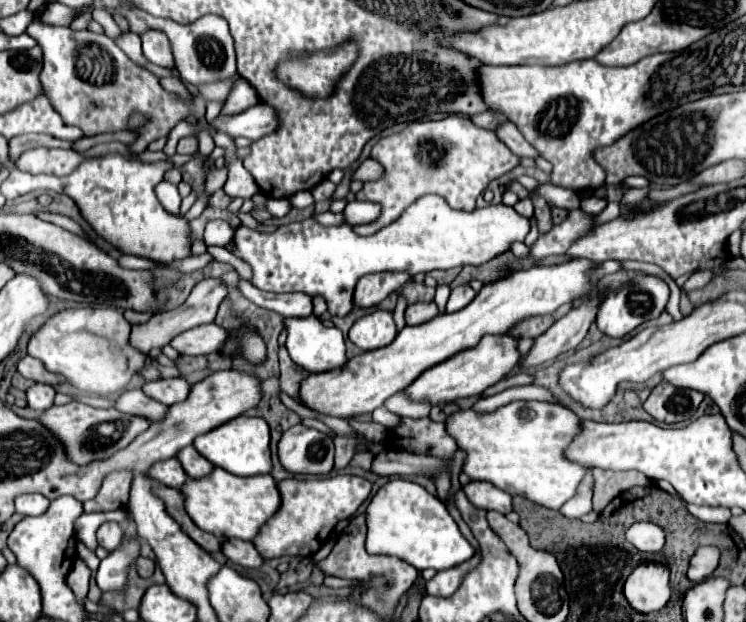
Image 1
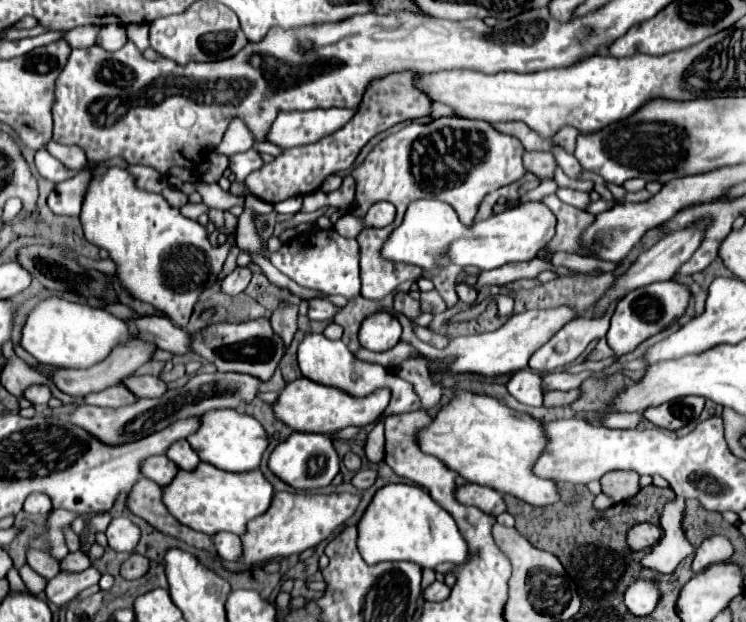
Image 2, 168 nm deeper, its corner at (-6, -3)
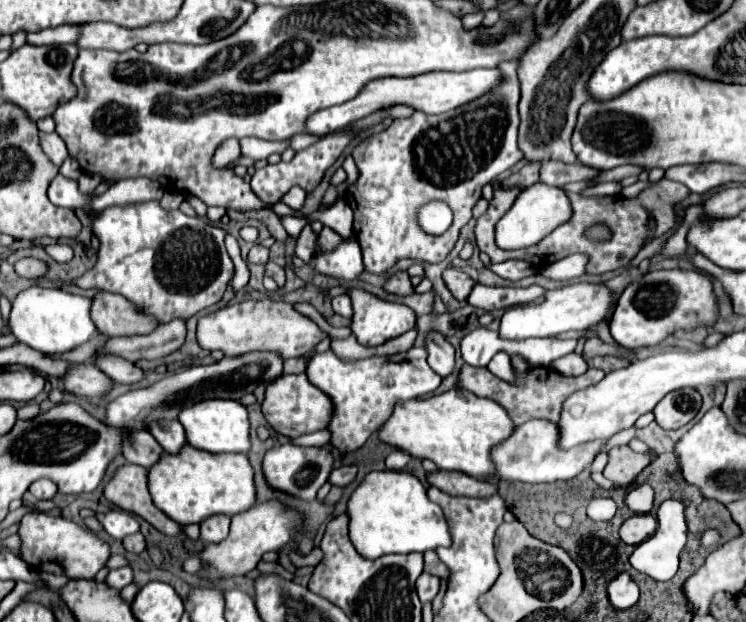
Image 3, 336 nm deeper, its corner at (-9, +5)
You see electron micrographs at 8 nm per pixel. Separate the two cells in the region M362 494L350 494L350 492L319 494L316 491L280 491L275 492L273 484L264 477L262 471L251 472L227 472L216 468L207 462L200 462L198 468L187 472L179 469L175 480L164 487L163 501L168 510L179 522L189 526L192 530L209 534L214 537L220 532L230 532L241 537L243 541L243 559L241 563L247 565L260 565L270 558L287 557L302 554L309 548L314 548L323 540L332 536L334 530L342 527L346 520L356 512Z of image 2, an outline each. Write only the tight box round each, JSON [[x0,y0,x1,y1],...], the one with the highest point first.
[[163,462,273,537],[241,490,363,566]]

